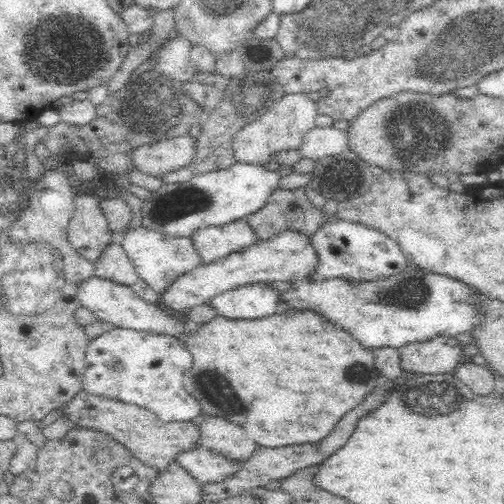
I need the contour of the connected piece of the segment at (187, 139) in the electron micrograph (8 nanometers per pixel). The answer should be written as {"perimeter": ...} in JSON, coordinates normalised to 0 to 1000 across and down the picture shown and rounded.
{"perimeter":[[[369,264],[353,272],[284,286],[262,300],[268,335],[300,351],[373,329],[395,302],[393,278]]]}

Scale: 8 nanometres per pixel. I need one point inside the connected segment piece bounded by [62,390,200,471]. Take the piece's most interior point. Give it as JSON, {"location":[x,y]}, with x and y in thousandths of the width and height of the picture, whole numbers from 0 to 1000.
{"location":[310,879]}

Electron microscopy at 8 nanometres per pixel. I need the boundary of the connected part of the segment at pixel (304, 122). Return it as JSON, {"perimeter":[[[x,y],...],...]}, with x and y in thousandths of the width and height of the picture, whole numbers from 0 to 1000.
{"perimeter":[[[609,187],[563,188],[524,222],[484,240],[486,250],[456,282],[456,310],[466,323],[520,327],[540,321],[552,302],[591,296],[607,268],[625,254],[629,206]]]}

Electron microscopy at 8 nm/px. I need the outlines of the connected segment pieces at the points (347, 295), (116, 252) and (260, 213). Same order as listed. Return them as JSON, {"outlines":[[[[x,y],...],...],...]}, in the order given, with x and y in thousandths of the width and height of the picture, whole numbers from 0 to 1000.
{"outlines":[[[[810,522],[792,544],[762,548],[750,556],[696,556],[696,552],[619,556],[605,550],[591,571],[563,575],[563,579],[552,577],[548,611],[552,621],[571,621],[571,627],[601,615],[635,619],[643,631],[675,647],[730,692],[750,688],[792,692],[815,679],[837,679],[865,665],[905,669],[915,661],[933,659],[952,639],[952,629],[940,621],[937,577],[927,563],[883,544],[845,538],[817,522]]],[[[214,484],[188,520],[188,542],[202,552],[262,567],[276,552],[240,484]]],[[[595,369],[581,377],[548,375],[530,393],[530,403],[502,427],[492,427],[488,437],[516,476],[540,472],[540,468],[558,464],[567,456],[603,462],[603,466],[617,470],[635,448],[645,444],[647,429],[643,429],[641,413],[627,413],[609,391],[605,375]]]]}

